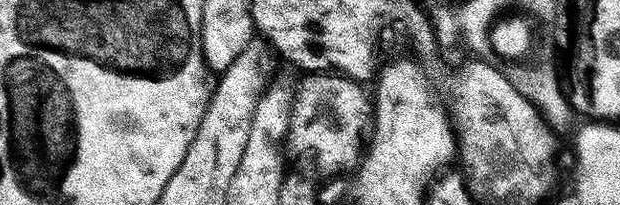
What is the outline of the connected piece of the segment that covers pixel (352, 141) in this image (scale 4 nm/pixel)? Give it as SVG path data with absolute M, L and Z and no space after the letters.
M307 73L302 78L291 100L286 150L299 155L295 157L310 157L327 177L347 173L343 171L354 172L361 162L365 136L373 123L373 99L368 88L366 91L362 82L338 73Z

